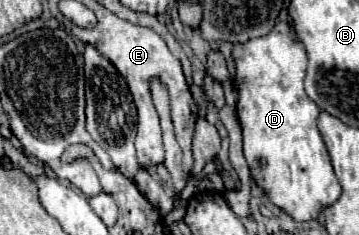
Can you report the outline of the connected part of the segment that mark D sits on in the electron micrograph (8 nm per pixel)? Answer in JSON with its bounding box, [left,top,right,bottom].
[232,21,340,219]

